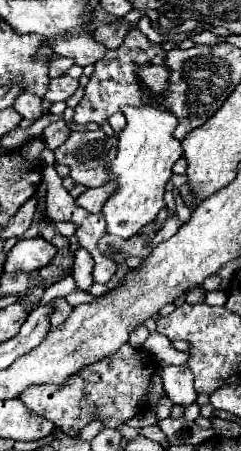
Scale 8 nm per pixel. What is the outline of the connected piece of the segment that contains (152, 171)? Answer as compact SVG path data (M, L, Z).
M144 64L136 68L136 76L140 86L148 92L150 100L140 106L122 108L122 114L126 116L126 128L118 134L118 156L110 166L110 170L118 176L118 190L108 198L108 202L102 208L102 214L108 222L106 232L120 236L124 240L136 236L142 230L142 226L150 224L166 206L164 186L172 176L172 166L182 156L180 140L172 136L174 128L178 126L176 116L172 116L172 112L168 112L160 104L164 92L168 90L170 70L160 64Z

